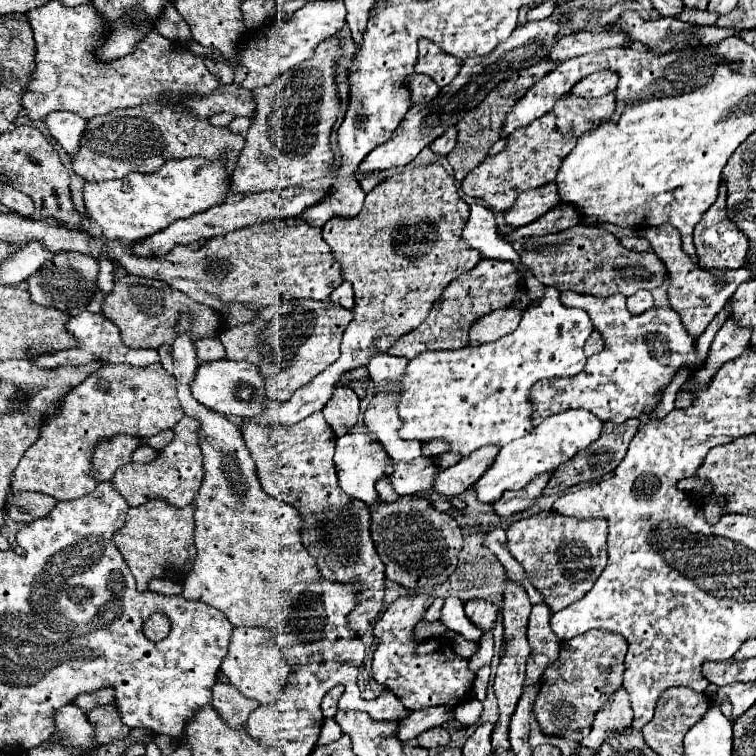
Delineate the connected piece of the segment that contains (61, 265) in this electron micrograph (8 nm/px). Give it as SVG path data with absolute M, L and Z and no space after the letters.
M73 251L59 253L53 261L45 263L41 271L37 271L31 279L27 279L31 299L39 305L51 305L61 311L81 311L93 297L93 291L97 287L97 273L99 265L93 257Z

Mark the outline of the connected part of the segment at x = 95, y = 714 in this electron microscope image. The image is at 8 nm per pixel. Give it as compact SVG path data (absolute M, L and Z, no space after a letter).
M113 703L103 705L103 707L95 707L93 711L89 711L89 721L95 725L97 745L117 741L129 733L129 727L125 727L125 723L121 723L119 713Z

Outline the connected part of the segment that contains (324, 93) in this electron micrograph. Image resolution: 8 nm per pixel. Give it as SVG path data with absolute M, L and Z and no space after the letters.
M325 39L317 45L311 59L281 73L271 85L253 91L257 109L231 181L233 193L287 189L325 177L335 169L329 135L339 113L339 97L333 83L333 63L337 57L339 43L335 39Z

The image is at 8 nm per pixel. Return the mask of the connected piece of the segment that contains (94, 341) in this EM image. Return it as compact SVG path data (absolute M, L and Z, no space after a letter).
M81 311L79 315L71 317L67 323L69 333L73 333L79 341L81 347L75 349L67 349L67 351L55 351L55 353L47 353L35 359L35 363L39 367L57 367L57 365L79 365L79 363L91 363L93 359L103 359L105 363L129 363L135 367L145 367L151 363L159 361L159 353L157 351L145 351L145 349L129 349L127 345L123 345L121 335L117 325L113 325L109 319L105 319L99 313L89 313L89 311Z

